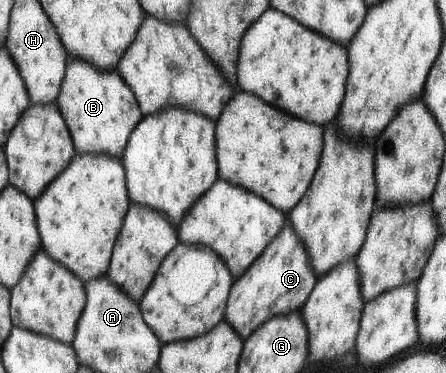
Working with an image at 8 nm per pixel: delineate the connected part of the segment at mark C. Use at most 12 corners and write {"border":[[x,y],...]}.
{"border":[[286,224],[232,285],[224,320],[244,338],[300,310],[316,286]]}

